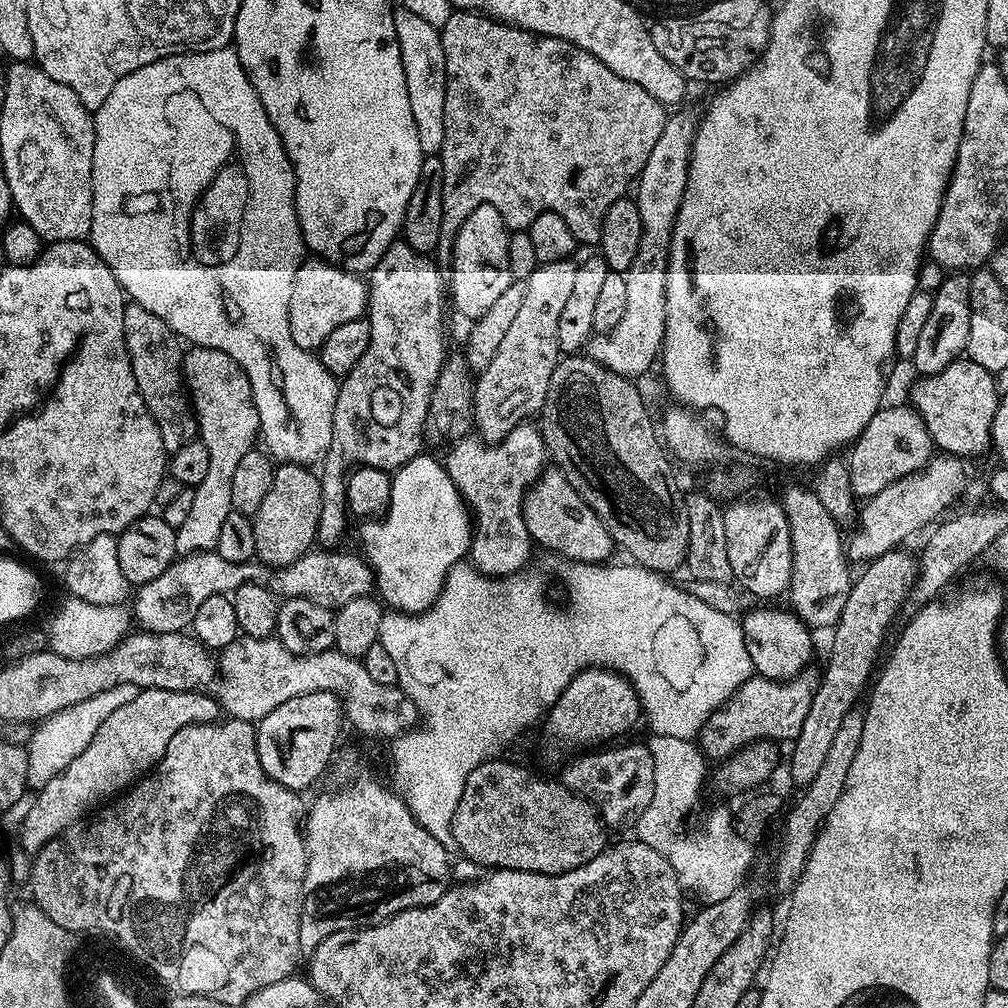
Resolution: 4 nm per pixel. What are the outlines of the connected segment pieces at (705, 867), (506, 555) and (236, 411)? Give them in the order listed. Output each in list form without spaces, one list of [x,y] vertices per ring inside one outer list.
[[[656,733],[650,738],[646,743],[653,759],[654,793],[634,826],[635,839],[666,857],[678,874],[684,891],[697,891],[703,905],[720,902],[747,881],[745,878],[754,860],[755,847],[738,834],[733,811],[724,806],[709,812],[700,833],[696,830],[686,833],[686,814],[700,796],[706,758],[693,741]]]
[[[532,422],[519,424],[498,444],[486,444],[479,435],[469,434],[451,445],[447,452],[443,466],[454,486],[458,486],[472,518],[472,567],[493,578],[519,573],[534,549],[524,521],[524,497],[546,468],[546,449],[539,427]]]
[[[189,347],[182,356],[182,371],[190,403],[196,414],[198,438],[206,446],[206,450],[210,450],[210,467],[206,469],[206,478],[202,478],[199,486],[193,489],[194,502],[191,503],[191,511],[187,515],[186,522],[176,529],[176,550],[180,554],[211,552],[218,542],[222,522],[226,522],[226,518],[232,513],[230,482],[234,482],[234,470],[238,467],[242,454],[253,451],[255,444],[252,443],[255,440],[257,443],[260,436],[260,419],[258,410],[254,406],[250,382],[230,354],[222,354],[213,348]]]

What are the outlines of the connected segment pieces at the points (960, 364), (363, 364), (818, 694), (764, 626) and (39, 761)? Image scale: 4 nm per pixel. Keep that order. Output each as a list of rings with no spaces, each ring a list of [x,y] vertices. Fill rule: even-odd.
[[[961,358],[933,376],[920,376],[912,388],[911,407],[926,422],[933,445],[949,456],[980,456],[992,443],[992,419],[998,403],[998,389],[993,373],[978,362]]]
[[[398,238],[367,277],[370,346],[339,381],[330,450],[318,472],[322,510],[316,535],[321,545],[335,545],[332,543],[342,539],[348,528],[346,486],[352,469],[380,468],[391,473],[421,455],[420,447],[425,447],[424,423],[426,410],[430,410],[430,394],[434,394],[438,374],[450,352],[444,333],[446,278],[436,267],[431,255],[414,250]]]
[[[893,550],[882,554],[877,560],[867,561],[863,565],[864,573],[861,576],[859,573],[853,579],[850,598],[846,598],[846,606],[842,606],[842,614],[831,633],[832,653],[828,656],[828,665],[825,666],[824,673],[818,676],[810,711],[806,713],[806,722],[802,722],[802,730],[790,744],[792,761],[788,768],[792,771],[792,780],[797,786],[814,782],[818,770],[822,770],[822,762],[826,762],[826,753],[830,751],[830,745],[838,734],[838,726],[842,726],[842,718],[846,718],[849,710],[861,703],[877,671],[878,661],[881,659],[880,647],[883,646],[904,600],[906,604],[909,599],[912,583],[916,581],[918,560],[913,553],[911,556],[908,552],[900,551],[904,550]]]
[[[756,606],[742,616],[744,641],[753,669],[767,680],[792,680],[801,675],[812,660],[812,636],[807,624],[791,611],[779,612],[776,606]]]
[[[101,692],[98,696],[91,696],[84,704],[75,704],[58,714],[48,716],[45,720],[39,721],[31,729],[31,738],[26,743],[28,749],[28,761],[30,770],[28,771],[28,782],[33,789],[39,790],[50,782],[57,774],[62,774],[86,746],[90,746],[90,738],[98,734],[98,726],[114,714],[114,710],[119,710],[121,706],[126,706],[129,697],[122,694],[113,694],[112,692]]]

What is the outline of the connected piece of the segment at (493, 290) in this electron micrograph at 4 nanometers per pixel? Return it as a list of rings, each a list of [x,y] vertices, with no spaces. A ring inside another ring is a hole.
[[[495,203],[483,204],[462,222],[452,247],[452,278],[450,274],[450,304],[457,308],[468,322],[477,320],[490,310],[499,296],[512,284],[508,238],[510,229],[505,224],[499,207]]]

